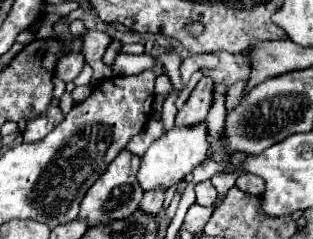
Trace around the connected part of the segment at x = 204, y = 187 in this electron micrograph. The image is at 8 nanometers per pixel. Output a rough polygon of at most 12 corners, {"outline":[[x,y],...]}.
{"outline":[[210,181],[196,185],[196,203],[212,205],[216,189]]}

